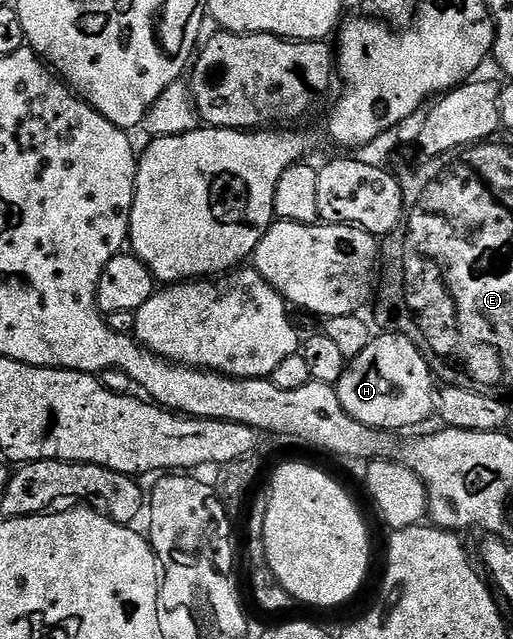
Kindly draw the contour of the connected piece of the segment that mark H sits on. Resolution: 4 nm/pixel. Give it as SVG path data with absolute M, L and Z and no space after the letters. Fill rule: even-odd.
M378 333L346 365L343 376L336 384L337 395L343 408L356 422L362 422L376 430L401 432L404 426L417 426L435 414L438 395L433 394L435 375L419 347L402 334ZM395 382L395 396L387 396Z

